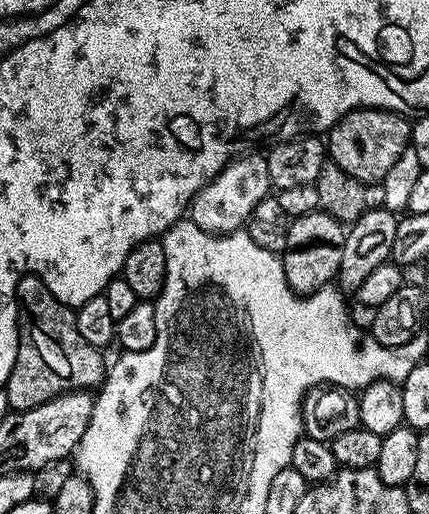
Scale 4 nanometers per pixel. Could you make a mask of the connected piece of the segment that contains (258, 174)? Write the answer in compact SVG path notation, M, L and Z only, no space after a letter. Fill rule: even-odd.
M243 155L229 160L219 176L211 184L207 184L192 201L190 218L194 226L198 226L198 230L206 230L212 236L228 236L232 232L241 231L255 217L258 204L273 191L267 155Z

